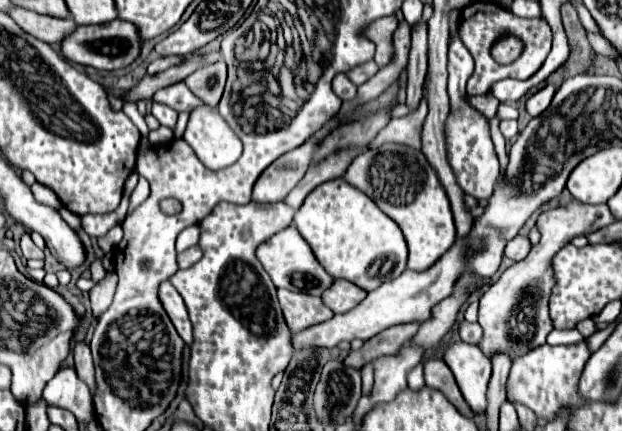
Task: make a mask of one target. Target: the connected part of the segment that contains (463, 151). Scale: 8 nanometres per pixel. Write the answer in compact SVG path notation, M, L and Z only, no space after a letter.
M458 34L454 36L450 50L448 50L448 96L450 96L450 112L444 122L444 136L446 136L446 156L448 164L458 180L458 186L474 196L474 198L490 198L496 180L500 176L500 162L490 138L488 118L480 114L474 106L468 102L466 94L466 80L472 76L474 60L470 52L466 52L466 46L458 40Z

